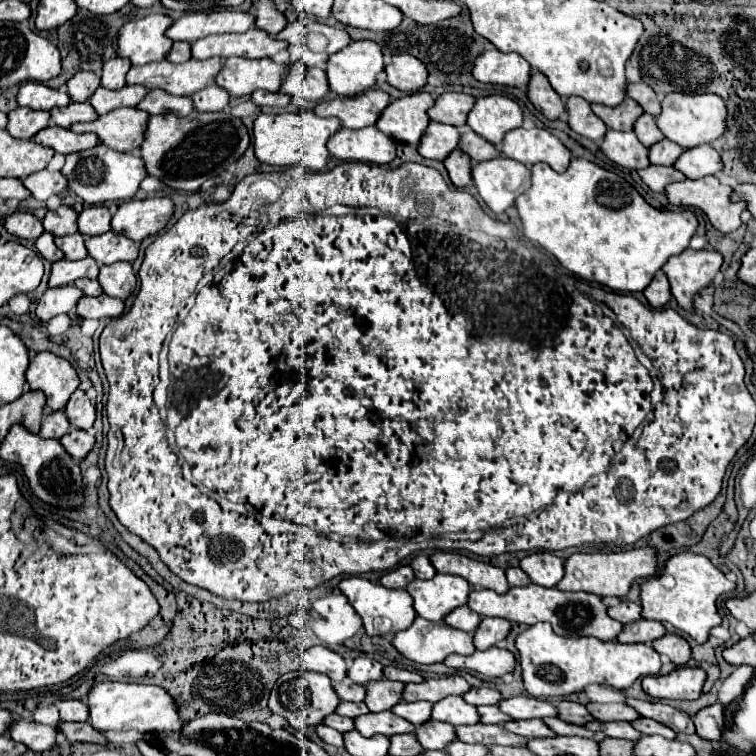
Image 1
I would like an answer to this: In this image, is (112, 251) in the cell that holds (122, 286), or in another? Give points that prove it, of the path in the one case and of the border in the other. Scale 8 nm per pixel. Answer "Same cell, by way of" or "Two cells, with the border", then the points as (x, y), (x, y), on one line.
Two cells, with the border (100, 266), (110, 265), (111, 263), (118, 263), (119, 261), (132, 262)

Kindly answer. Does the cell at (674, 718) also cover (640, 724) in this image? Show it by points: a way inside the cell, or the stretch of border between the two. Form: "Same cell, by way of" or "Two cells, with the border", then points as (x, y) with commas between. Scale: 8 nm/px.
Two cells, with the border (640, 716), (659, 721), (659, 723), (663, 723), (663, 725), (673, 729), (676, 734)

